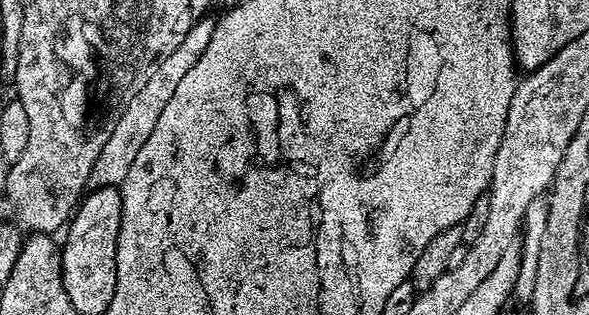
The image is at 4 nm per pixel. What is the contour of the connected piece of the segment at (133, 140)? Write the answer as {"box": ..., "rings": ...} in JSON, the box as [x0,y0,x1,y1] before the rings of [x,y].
{"box":[87,18,217,188],"rings":[[[196,18],[189,33],[185,33],[185,41],[181,41],[181,45],[177,45],[177,49],[173,49],[173,53],[169,53],[169,57],[165,57],[161,65],[157,65],[157,69],[153,69],[149,81],[145,81],[145,85],[141,85],[141,89],[133,93],[133,97],[125,105],[125,113],[121,113],[121,117],[113,125],[109,141],[105,141],[93,165],[91,175],[87,178],[88,188],[119,187],[125,181],[125,177],[131,175],[133,161],[137,153],[141,153],[141,148],[149,141],[149,137],[155,135],[157,120],[161,118],[165,105],[169,105],[171,98],[178,95],[181,81],[185,81],[188,73],[195,70],[198,63],[203,62],[205,49],[211,47],[211,38],[217,30],[217,23],[216,20],[207,18]]]}

